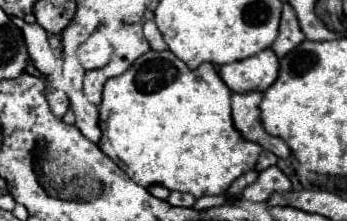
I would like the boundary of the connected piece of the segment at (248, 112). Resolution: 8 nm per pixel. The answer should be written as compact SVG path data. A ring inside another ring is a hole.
M252 91L252 93L232 93L230 99L230 109L232 109L232 125L238 131L238 135L246 141L254 141L258 143L262 149L268 147L270 153L274 153L276 157L284 159L290 155L288 145L278 139L268 135L260 121L258 121L258 103L260 103L262 95Z

